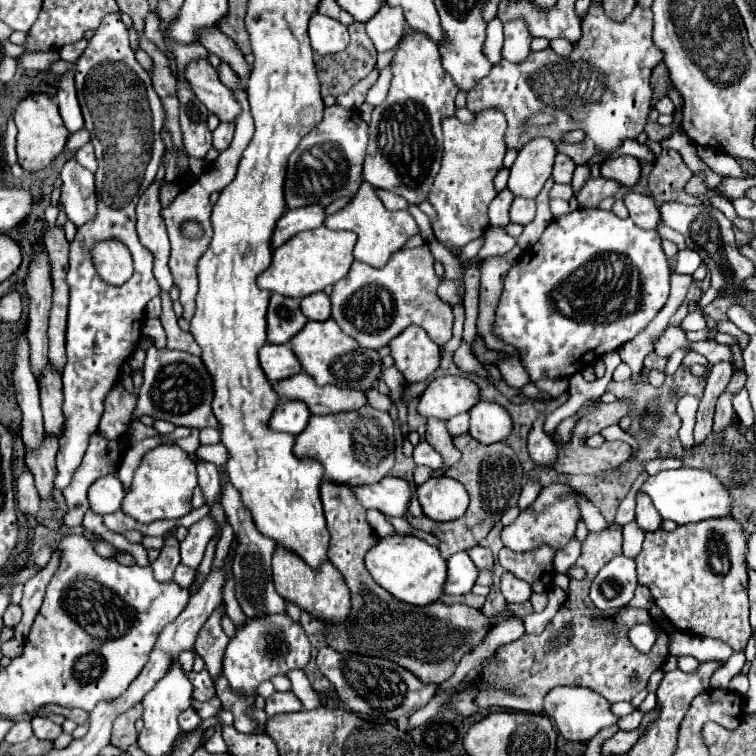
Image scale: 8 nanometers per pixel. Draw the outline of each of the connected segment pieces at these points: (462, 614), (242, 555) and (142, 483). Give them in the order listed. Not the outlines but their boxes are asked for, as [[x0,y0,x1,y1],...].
[[321,481,491,683],[221,473,285,619],[121,443,195,523]]

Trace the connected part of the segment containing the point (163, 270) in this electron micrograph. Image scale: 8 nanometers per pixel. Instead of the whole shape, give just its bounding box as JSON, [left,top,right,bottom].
[137,181,173,291]

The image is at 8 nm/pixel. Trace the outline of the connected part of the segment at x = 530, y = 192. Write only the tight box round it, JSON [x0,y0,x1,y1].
[507,137,555,199]

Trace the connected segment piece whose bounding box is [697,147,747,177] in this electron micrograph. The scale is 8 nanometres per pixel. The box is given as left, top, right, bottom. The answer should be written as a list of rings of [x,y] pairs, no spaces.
[[[697,147],[697,155],[699,159],[715,173],[719,175],[725,175],[725,177],[747,177],[743,173],[743,169],[739,167],[739,163],[725,155],[725,153],[719,153],[719,151],[713,151],[713,149],[707,149],[707,147]]]

